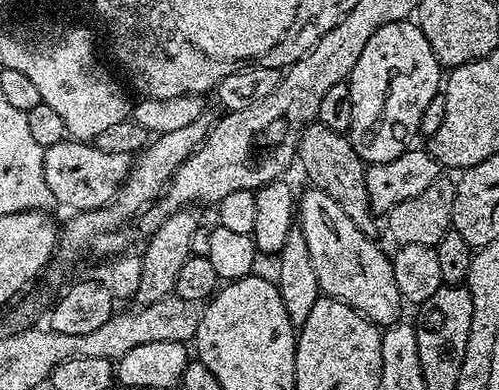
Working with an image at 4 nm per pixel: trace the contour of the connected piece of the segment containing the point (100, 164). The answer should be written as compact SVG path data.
M72 138L60 140L56 145L42 148L44 153L44 182L52 189L52 197L59 208L67 207L67 212L95 211L105 207L114 199L114 194L122 187L132 166L132 156L128 153L104 153L93 142Z

